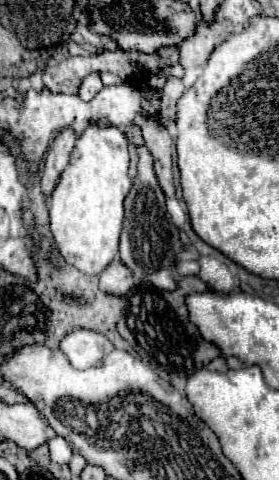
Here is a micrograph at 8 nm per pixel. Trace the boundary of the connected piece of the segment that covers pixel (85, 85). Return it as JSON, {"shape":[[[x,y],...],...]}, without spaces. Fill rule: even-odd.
{"shape":[[[90,73],[90,75],[82,81],[78,95],[80,95],[80,99],[90,101],[102,87],[104,87],[104,85],[102,85],[102,81],[100,81],[100,75],[98,75],[98,73]]]}

